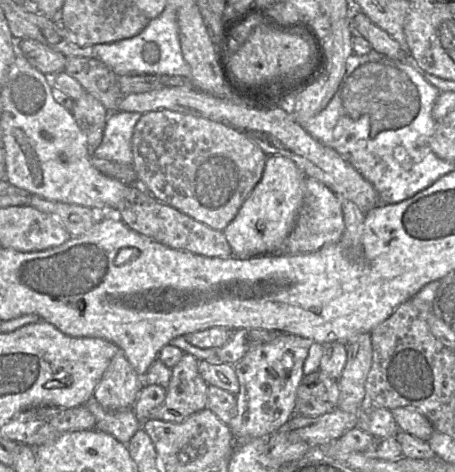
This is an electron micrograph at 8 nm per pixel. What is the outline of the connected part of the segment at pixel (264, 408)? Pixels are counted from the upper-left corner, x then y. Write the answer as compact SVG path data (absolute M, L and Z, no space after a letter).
M288 333L277 334L271 341L249 350L233 365L239 382L237 414L228 425L235 443L268 437L294 414L298 386L304 377L303 364L310 341Z

